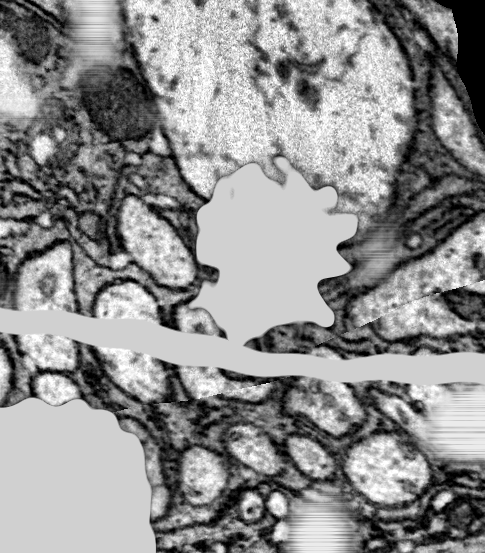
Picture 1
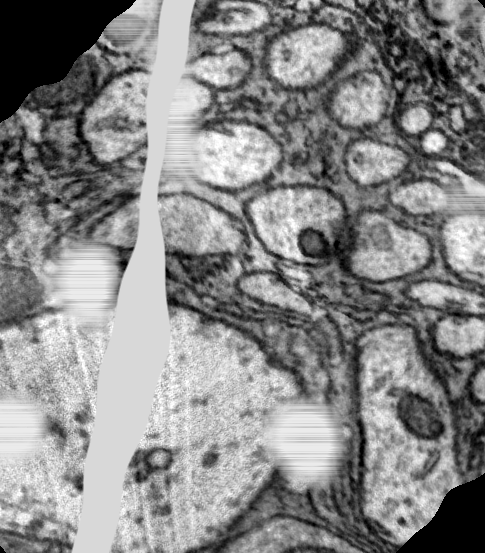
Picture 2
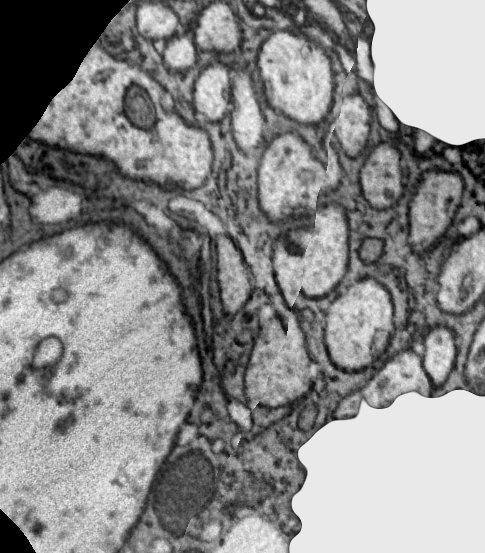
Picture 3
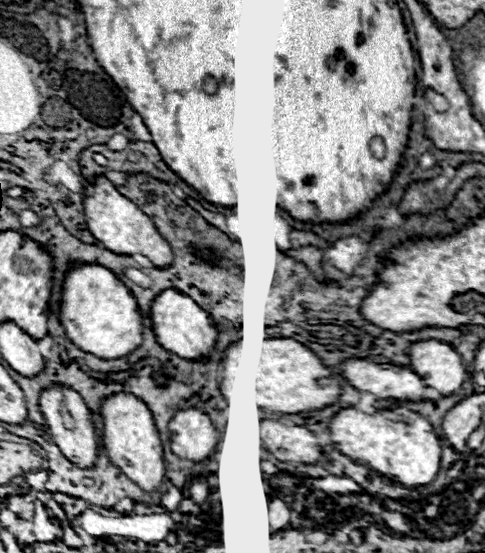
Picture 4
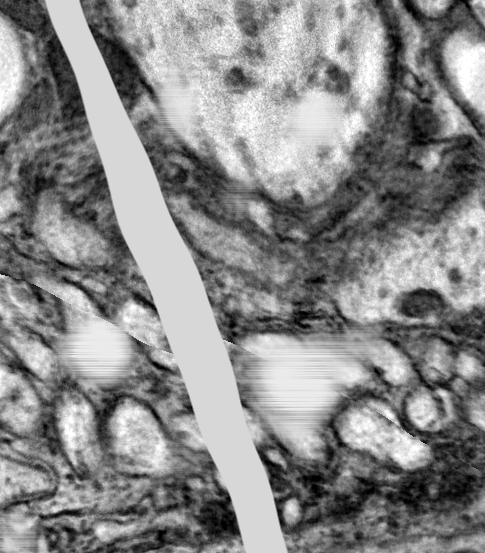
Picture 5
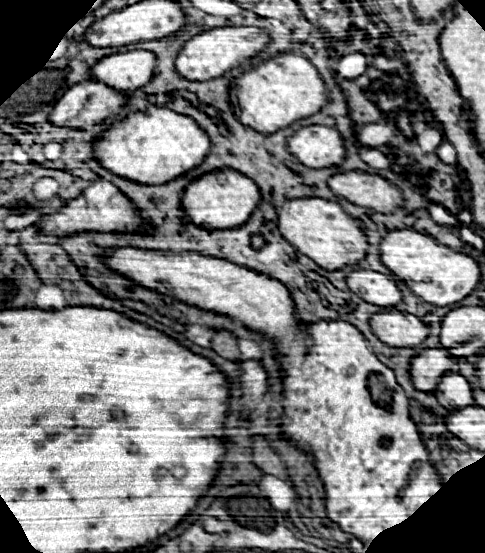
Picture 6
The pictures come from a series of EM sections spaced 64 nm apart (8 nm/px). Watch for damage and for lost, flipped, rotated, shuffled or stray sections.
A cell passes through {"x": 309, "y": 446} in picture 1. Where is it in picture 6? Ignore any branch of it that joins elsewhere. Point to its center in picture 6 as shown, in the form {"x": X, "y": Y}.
{"x": 364, "y": 190}

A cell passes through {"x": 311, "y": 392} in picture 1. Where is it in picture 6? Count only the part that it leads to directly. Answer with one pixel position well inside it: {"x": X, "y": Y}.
{"x": 323, "y": 232}

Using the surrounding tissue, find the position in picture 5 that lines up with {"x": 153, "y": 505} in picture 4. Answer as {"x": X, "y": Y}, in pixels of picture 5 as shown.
{"x": 178, "y": 496}

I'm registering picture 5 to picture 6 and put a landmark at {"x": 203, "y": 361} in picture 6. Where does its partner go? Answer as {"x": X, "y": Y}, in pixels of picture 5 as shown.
{"x": 281, "y": 193}

